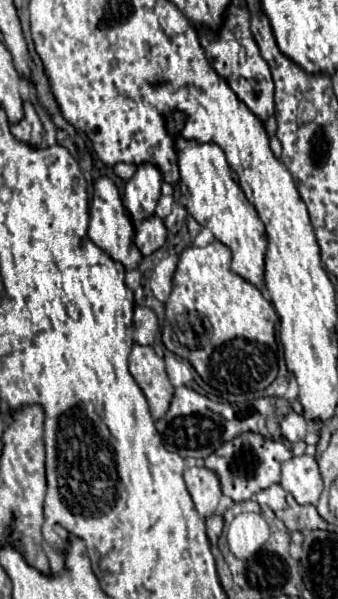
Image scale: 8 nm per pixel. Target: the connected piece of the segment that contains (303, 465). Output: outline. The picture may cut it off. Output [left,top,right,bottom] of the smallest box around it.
[280,456,322,504]

